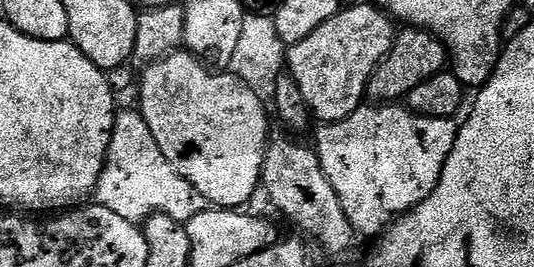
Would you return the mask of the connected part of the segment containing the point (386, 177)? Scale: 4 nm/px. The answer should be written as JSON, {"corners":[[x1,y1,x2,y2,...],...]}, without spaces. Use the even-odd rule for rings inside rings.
{"corners":[[364,103,360,105,356,113,349,115,343,121,323,123,318,127,320,129,315,133,313,148,319,154,321,167,329,179,329,183,333,183,333,191,337,191,337,199,341,199,341,207,345,211,349,223,355,228,356,234,363,236,364,233,365,236,371,237,370,239,378,238,386,233,403,214,411,212,435,190,441,179,441,171,445,167,445,159,449,159,449,151,453,151,453,143,457,132,457,125,454,120,445,117,424,117,422,113,413,112,403,103]]}

